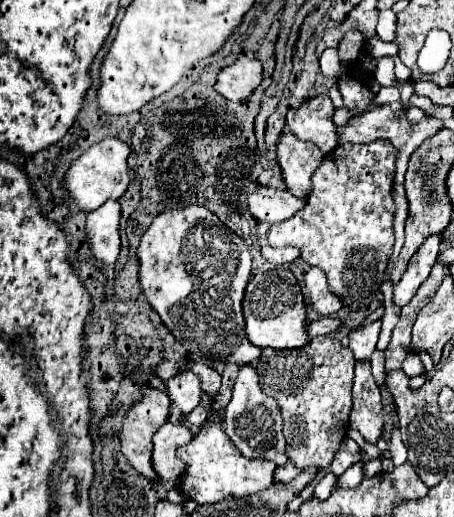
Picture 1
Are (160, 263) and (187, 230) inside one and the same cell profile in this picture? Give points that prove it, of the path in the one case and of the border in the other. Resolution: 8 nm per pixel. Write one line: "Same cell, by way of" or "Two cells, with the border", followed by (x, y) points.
Same cell, by way of (173, 244)

